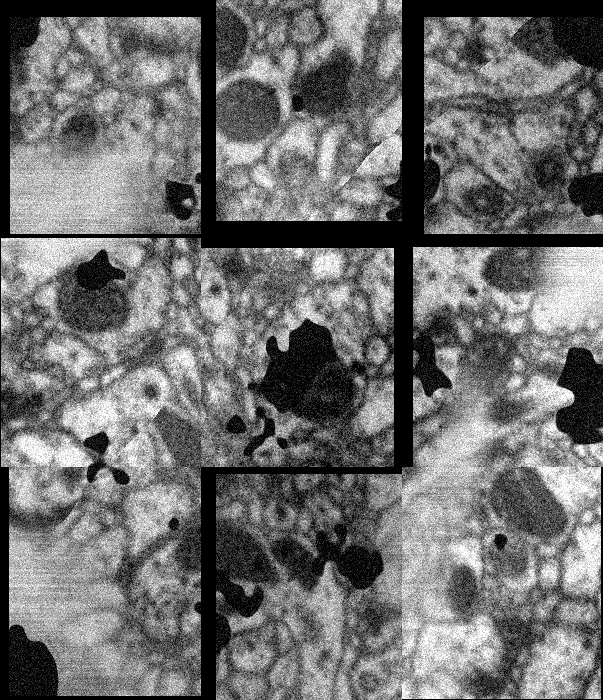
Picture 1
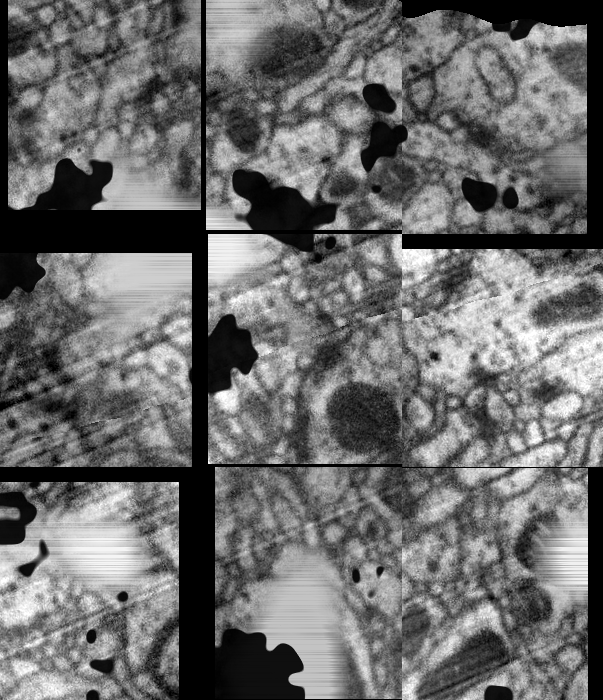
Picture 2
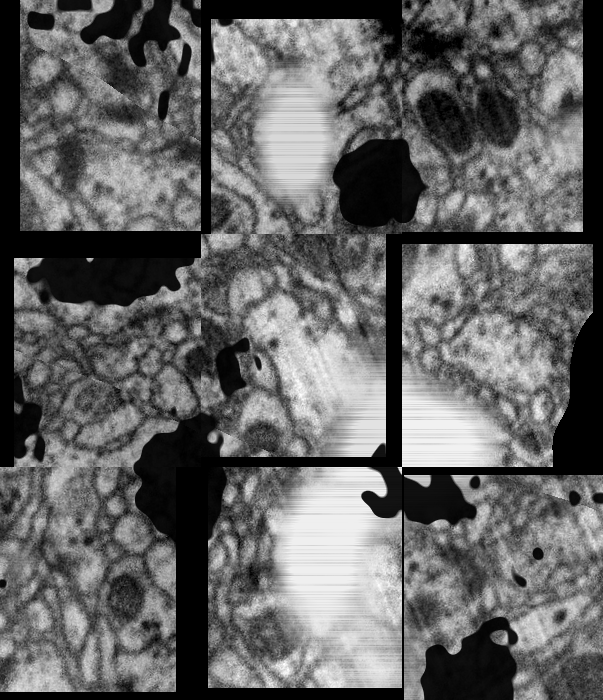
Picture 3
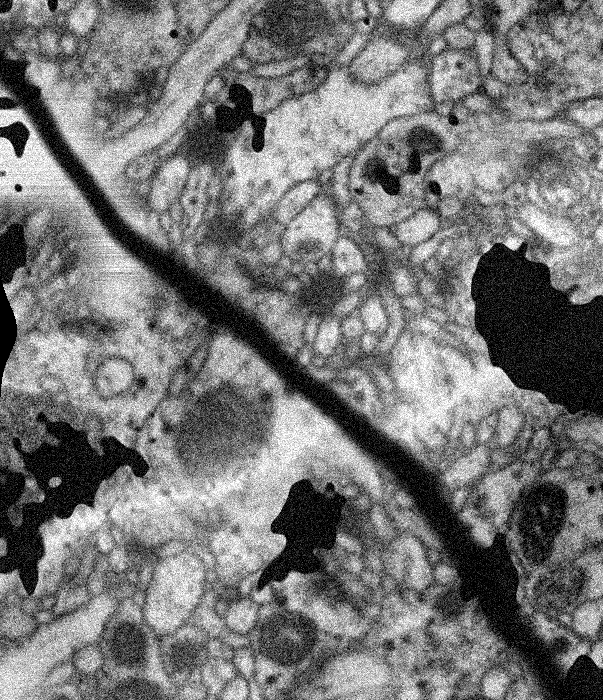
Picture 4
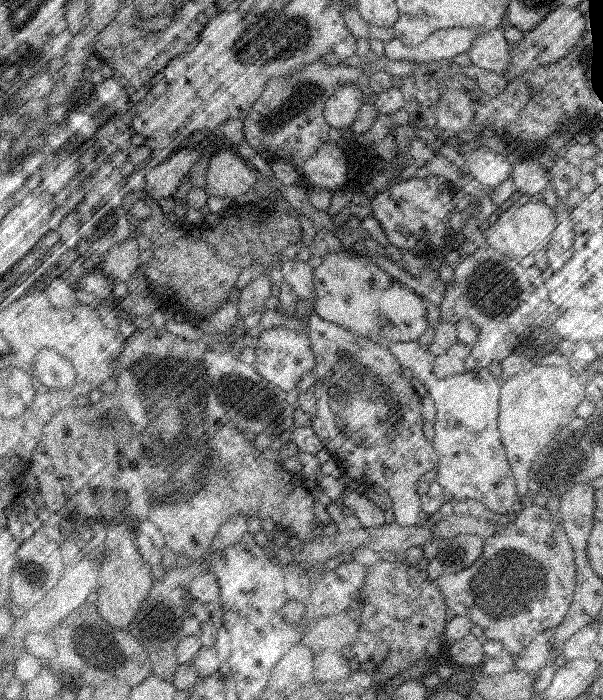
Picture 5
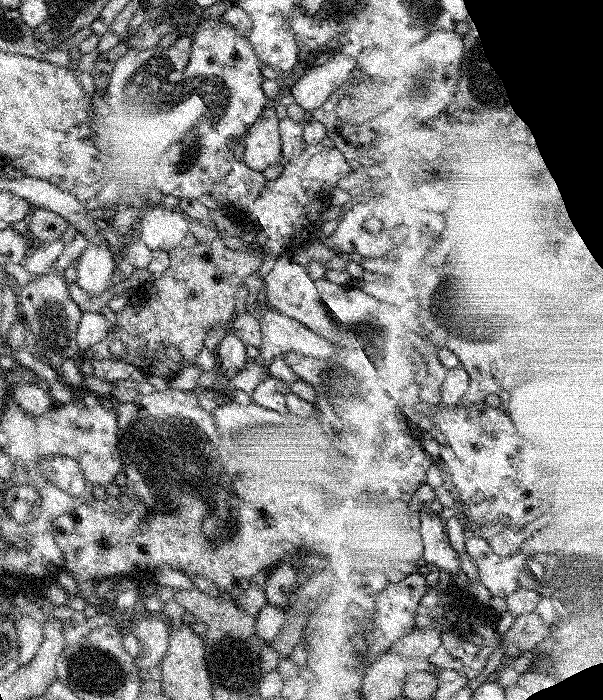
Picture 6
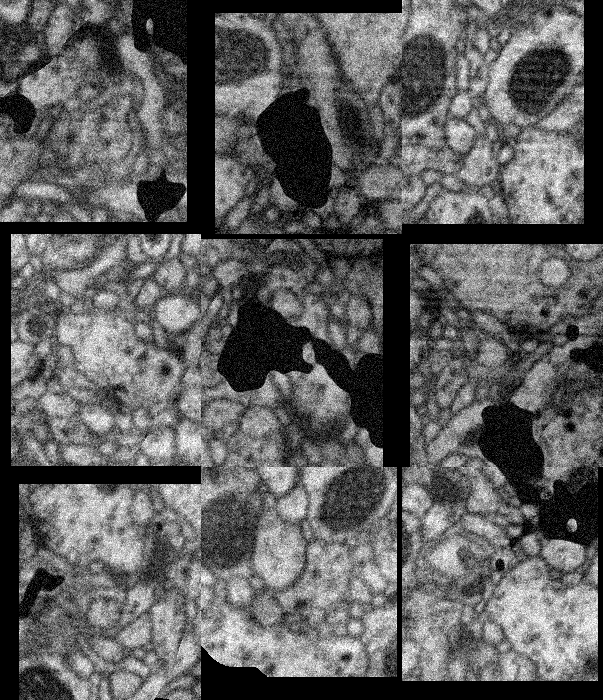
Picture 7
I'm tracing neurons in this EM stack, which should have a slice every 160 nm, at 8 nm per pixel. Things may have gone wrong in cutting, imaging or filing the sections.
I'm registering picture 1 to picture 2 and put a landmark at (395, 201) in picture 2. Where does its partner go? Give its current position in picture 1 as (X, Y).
(364, 117)

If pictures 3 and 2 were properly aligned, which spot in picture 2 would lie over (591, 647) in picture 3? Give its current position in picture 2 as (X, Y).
(170, 449)

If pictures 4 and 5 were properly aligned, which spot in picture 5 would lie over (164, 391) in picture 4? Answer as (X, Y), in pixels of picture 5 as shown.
(71, 391)

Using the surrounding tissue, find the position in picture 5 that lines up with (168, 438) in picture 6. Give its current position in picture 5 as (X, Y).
(167, 379)

